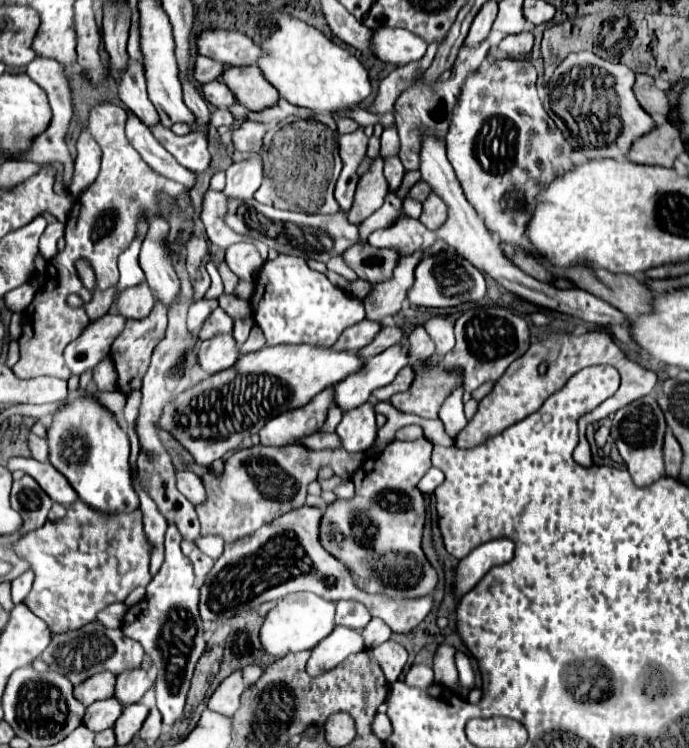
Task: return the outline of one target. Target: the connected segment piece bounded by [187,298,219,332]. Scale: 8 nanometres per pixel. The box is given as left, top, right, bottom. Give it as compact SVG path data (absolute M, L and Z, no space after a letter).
M201 298L197 300L191 308L189 308L189 316L187 316L187 326L191 332L197 332L201 328L201 324L205 322L205 318L217 308L217 300L207 300L207 298Z

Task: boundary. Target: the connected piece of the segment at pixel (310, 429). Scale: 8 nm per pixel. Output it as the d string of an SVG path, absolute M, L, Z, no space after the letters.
M333 388L323 390L319 396L315 396L307 406L283 412L275 416L271 422L267 422L259 436L263 446L289 446L299 444L301 438L315 434L321 430L328 410L333 402Z

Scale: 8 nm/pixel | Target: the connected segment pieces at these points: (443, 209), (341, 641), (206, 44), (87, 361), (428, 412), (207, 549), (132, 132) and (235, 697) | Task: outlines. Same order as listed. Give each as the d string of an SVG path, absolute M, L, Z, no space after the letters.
M429 194L427 200L423 202L423 214L421 214L419 220L429 230L437 230L439 226L443 226L445 218L447 218L447 206L445 206L445 202L437 194Z
M337 626L315 650L311 650L311 658L307 662L307 672L311 676L321 676L327 670L333 670L341 664L349 654L363 652L363 636L359 630L351 630L345 626Z
M201 30L195 44L201 56L213 58L223 66L249 66L263 56L259 46L239 30Z
M105 314L95 320L83 334L65 348L65 362L73 374L83 374L89 368L95 368L109 352L115 338L123 332L127 318Z
M435 358L427 362L411 364L415 380L407 392L391 396L391 404L407 414L419 414L425 418L439 418L439 408L445 398L463 386L463 372L445 370Z
M201 536L199 540L195 540L195 544L213 560L217 560L223 552L223 540L215 538L215 536Z
M127 108L125 134L127 134L127 140L131 142L131 146L141 154L141 158L149 166L155 168L155 172L163 174L165 178L181 182L185 188L191 188L195 184L197 176L191 174L187 168L179 166L179 162L175 162L175 158L171 158L171 154L167 154L167 150L163 150L163 146L153 138L149 128L143 122L139 122L139 118L129 108Z
M233 672L229 678L225 678L217 690L209 696L207 708L213 712L219 712L223 716L233 716L239 708L239 696L245 690L245 682L241 678L241 672Z

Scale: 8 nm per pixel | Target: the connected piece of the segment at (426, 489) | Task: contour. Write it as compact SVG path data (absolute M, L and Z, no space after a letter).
M431 468L431 470L423 476L423 480L419 482L419 490L421 490L423 494L433 494L433 490L443 484L443 480L445 480L445 474L443 474L441 470L437 470L437 468Z

